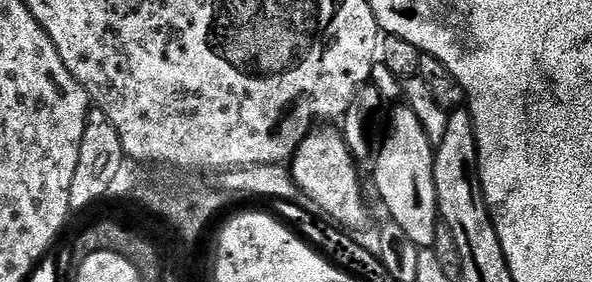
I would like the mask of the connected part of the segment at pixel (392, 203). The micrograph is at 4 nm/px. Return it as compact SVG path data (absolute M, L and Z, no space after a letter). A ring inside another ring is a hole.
M398 106L386 124L382 145L377 145L374 162L374 188L390 211L389 219L404 230L404 234L421 250L433 249L436 242L436 226L440 223L438 195L434 181L434 153L430 139L424 134L420 120L412 110Z

